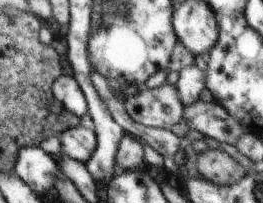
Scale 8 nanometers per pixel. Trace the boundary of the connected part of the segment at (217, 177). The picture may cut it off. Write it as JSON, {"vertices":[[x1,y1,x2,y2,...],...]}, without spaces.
{"vertices":[[209,148,198,153,197,170,201,178,221,186,236,185,247,173,243,166,225,151]]}

